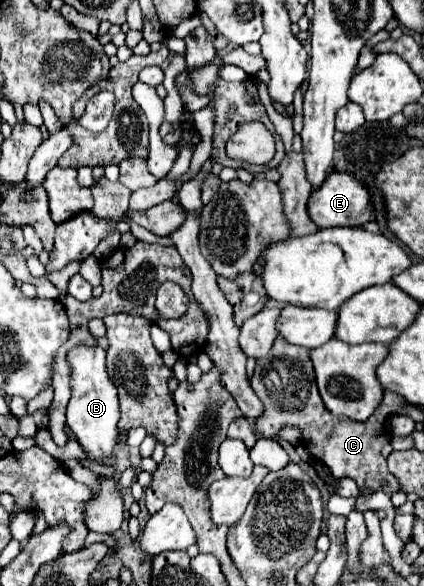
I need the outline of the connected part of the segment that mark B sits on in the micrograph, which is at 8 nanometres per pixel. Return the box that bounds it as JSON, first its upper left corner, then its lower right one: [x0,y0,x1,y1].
[67,345,119,463]

